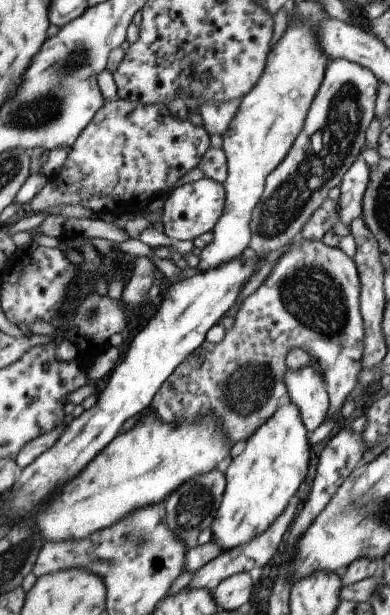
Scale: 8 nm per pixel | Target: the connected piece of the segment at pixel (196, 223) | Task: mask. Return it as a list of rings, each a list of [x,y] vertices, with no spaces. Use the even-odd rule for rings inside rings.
[[[206,177],[192,184],[187,183],[176,187],[167,196],[161,218],[166,236],[178,240],[195,240],[206,232],[212,232],[220,216],[224,214],[226,204],[225,188],[222,183],[212,181]]]

